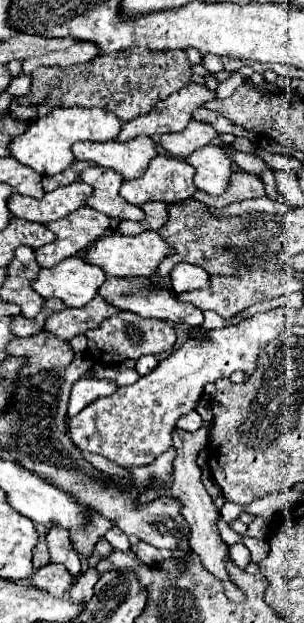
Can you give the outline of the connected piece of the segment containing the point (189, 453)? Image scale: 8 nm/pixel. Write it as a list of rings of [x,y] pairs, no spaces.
[[[203,400],[203,428],[195,434],[191,432],[185,432],[185,430],[179,430],[175,428],[173,430],[173,448],[177,452],[175,460],[173,460],[173,476],[171,476],[171,482],[169,482],[169,488],[167,492],[165,490],[149,490],[149,492],[141,493],[139,495],[139,502],[145,504],[151,500],[161,498],[161,496],[171,496],[171,498],[177,498],[181,502],[181,514],[183,518],[187,520],[189,528],[191,528],[191,536],[189,536],[189,544],[191,544],[191,550],[197,552],[201,556],[201,562],[203,566],[213,574],[217,576],[223,584],[225,584],[225,592],[231,594],[231,600],[241,600],[241,590],[235,588],[235,584],[229,584],[229,576],[225,572],[225,562],[229,560],[229,546],[221,540],[219,532],[217,532],[217,526],[215,526],[215,518],[219,516],[219,510],[213,506],[213,500],[211,496],[207,494],[203,482],[201,482],[201,470],[197,466],[197,454],[201,448],[207,446],[209,442],[209,428],[211,428],[211,416],[209,416],[209,406],[207,406],[207,400]]]

